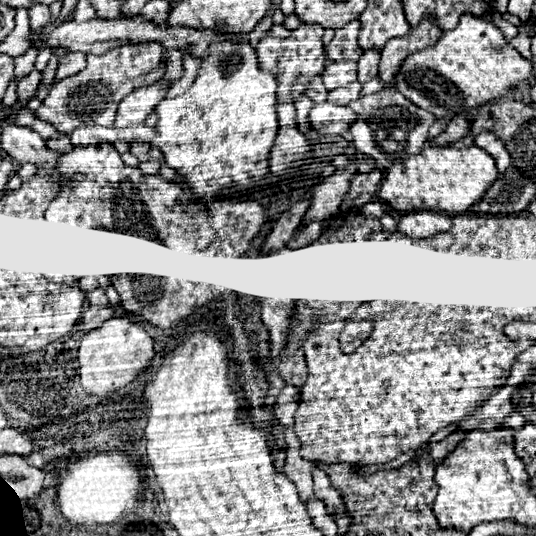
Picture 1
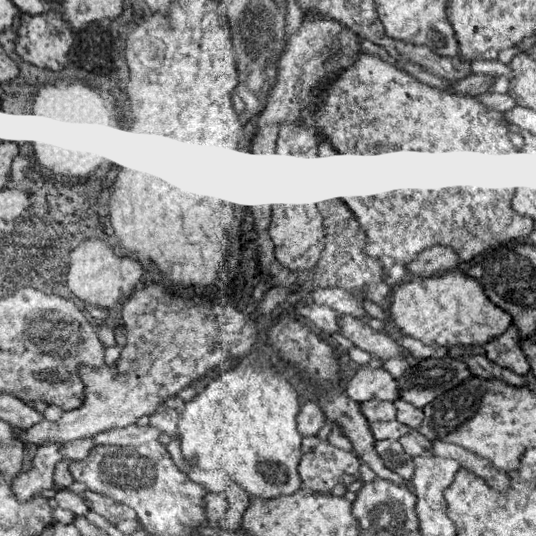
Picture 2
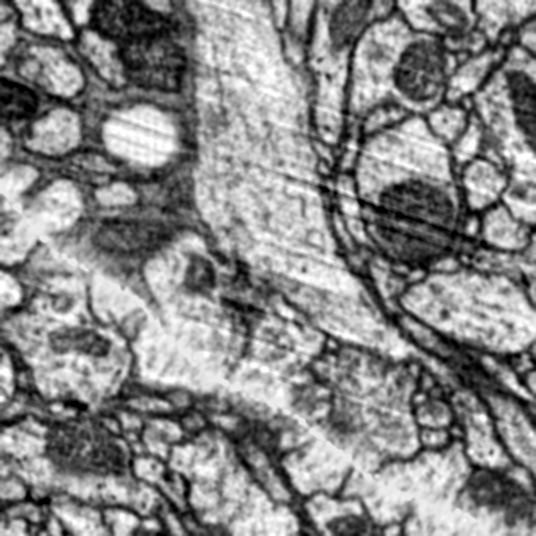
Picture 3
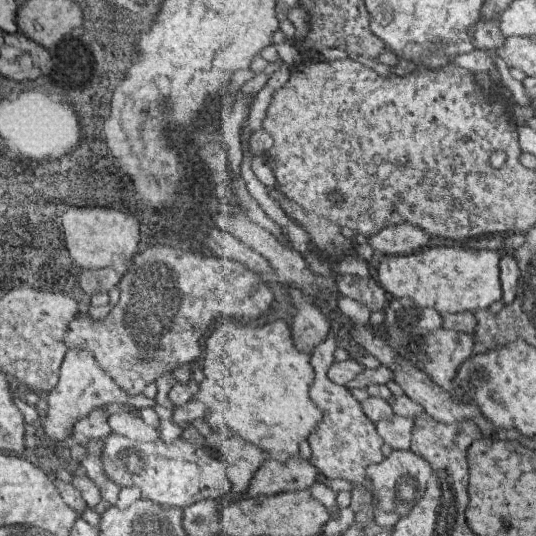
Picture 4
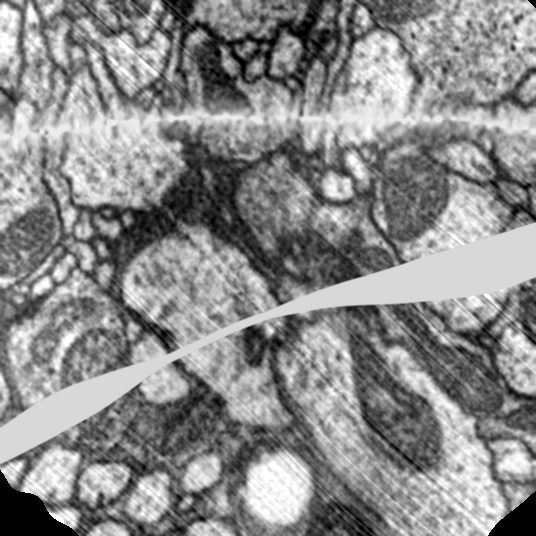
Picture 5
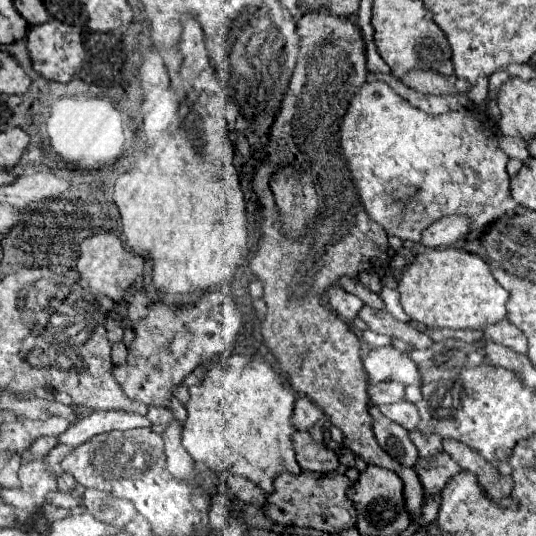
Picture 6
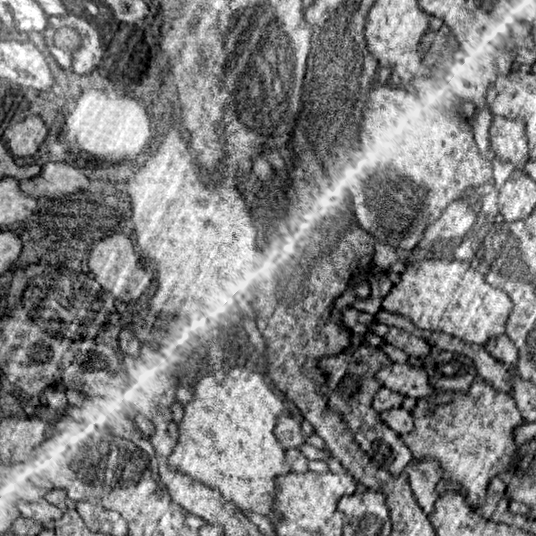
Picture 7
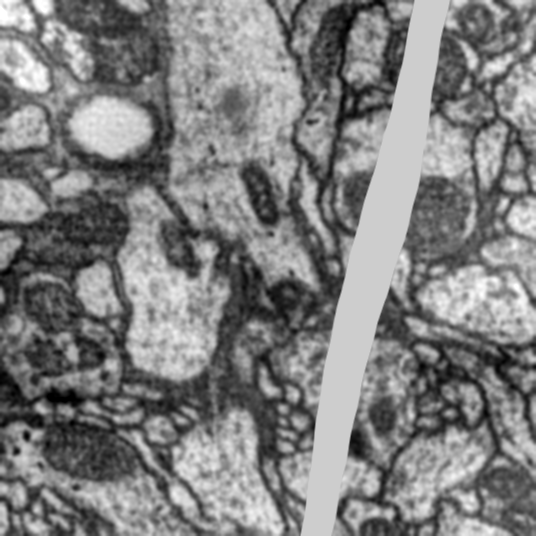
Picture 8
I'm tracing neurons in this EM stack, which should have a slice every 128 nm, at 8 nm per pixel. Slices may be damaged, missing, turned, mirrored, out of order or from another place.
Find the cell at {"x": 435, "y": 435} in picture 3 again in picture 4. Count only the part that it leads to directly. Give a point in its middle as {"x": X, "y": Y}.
{"x": 375, "y": 409}

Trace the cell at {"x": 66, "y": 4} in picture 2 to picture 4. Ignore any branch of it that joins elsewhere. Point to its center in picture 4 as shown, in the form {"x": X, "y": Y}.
{"x": 45, "y": 21}

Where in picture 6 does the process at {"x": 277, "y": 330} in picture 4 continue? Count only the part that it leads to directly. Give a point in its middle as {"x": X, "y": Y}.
{"x": 239, "y": 417}

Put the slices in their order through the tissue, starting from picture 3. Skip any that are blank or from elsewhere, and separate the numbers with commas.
3, 8, 5, 7, 6, 2, 1, 4

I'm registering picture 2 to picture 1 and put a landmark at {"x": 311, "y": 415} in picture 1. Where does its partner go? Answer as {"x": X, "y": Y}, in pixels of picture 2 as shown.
{"x": 277, "y": 113}

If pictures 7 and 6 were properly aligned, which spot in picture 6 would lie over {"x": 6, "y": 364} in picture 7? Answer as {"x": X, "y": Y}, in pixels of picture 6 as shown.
{"x": 0, "y": 370}

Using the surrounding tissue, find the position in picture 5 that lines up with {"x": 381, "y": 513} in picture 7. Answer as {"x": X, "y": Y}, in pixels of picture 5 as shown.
{"x": 164, "y": 2}

